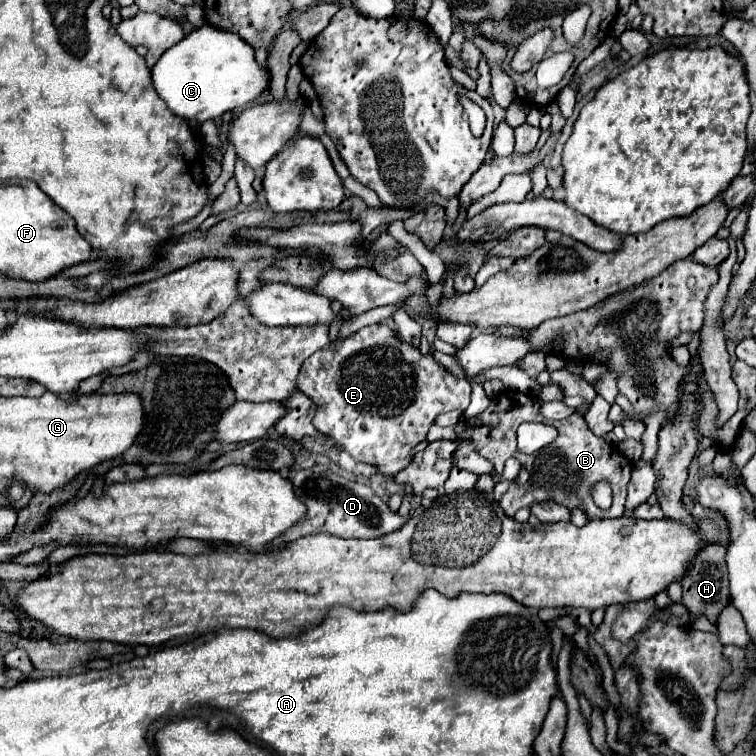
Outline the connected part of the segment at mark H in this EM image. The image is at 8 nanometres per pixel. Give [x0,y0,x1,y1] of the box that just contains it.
[681,546,729,622]

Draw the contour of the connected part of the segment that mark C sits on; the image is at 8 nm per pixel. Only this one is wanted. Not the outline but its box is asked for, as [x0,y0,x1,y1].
[151,24,271,124]

